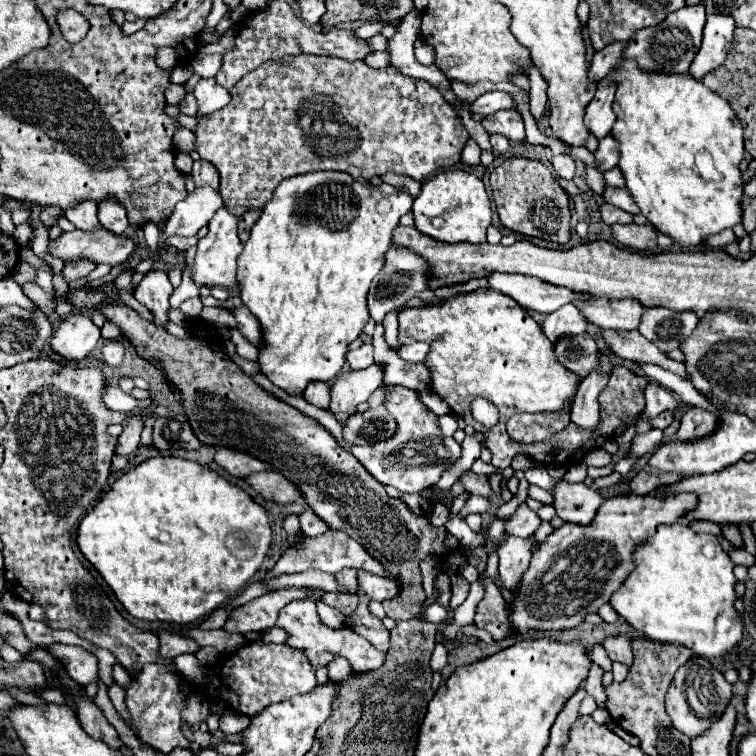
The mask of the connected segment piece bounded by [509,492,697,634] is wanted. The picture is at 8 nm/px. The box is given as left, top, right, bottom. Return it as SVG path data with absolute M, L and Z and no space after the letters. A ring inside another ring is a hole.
M625 494L607 498L595 520L587 526L565 524L557 528L533 552L531 566L525 572L519 592L511 600L511 626L525 634L527 630L567 630L585 620L587 614L597 612L607 604L611 594L619 590L625 578L633 572L633 552L647 542L657 524L675 524L697 506L697 496L679 494Z

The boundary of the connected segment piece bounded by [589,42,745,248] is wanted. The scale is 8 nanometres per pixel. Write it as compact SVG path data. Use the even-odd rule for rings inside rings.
M611 42L607 48L595 52L591 60L591 80L601 80L605 76L613 76L619 84L615 94L615 114L617 122L613 126L613 134L621 144L621 160L619 168L625 176L627 188L633 194L641 214L665 236L673 240L679 248L697 248L703 246L705 240L713 234L723 232L725 228L733 228L743 222L743 206L741 200L743 180L739 164L745 156L743 146L743 126L737 120L737 114L731 110L729 102L719 94L711 92L701 82L693 80L689 74L645 74L635 62L623 62L621 52L625 42ZM711 150L713 166L711 180L703 178L697 168L697 154Z

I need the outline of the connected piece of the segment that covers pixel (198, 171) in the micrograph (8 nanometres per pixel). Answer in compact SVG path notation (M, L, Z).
M193 162L191 178L199 188L211 186L213 190L219 190L219 172L211 162Z

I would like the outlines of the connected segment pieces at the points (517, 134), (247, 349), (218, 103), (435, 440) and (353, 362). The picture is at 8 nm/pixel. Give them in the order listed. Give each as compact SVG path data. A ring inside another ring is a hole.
M515 108L499 110L499 112L483 118L481 124L485 126L485 130L487 130L489 134L499 132L499 134L507 136L507 138L513 140L513 142L525 138L525 124L523 124L521 114L519 114Z
M237 328L231 330L231 340L235 342L237 354L239 354L239 356L243 356L245 360L251 360L251 362L257 362L257 360L259 360L259 348L253 346L251 342L247 342L247 340L239 334Z
M215 78L199 80L199 84L193 90L193 96L197 98L197 108L199 108L197 116L199 118L205 118L205 116L217 112L219 108L225 108L231 102L229 90L219 86L215 82Z
M405 388L405 406L411 406L411 412L405 416L411 416L411 422L405 420L407 424L397 424L395 436L380 440L373 446L354 445L351 452L381 484L393 486L401 492L421 492L423 488L435 486L441 474L455 464L455 460L461 456L461 446L453 438L441 434L439 416L433 414L411 388Z
M365 342L361 348L347 352L347 362L351 370L361 370L373 364L373 344Z

